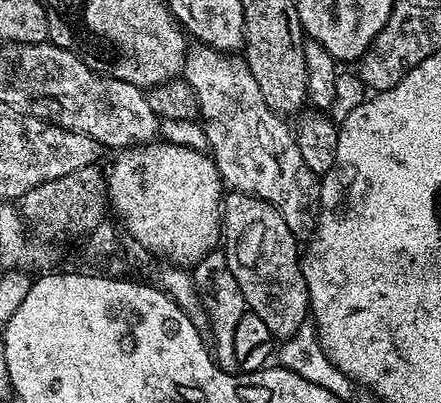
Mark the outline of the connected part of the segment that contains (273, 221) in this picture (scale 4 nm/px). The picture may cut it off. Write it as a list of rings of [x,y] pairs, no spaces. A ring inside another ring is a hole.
[[[227,191],[221,202],[221,211],[220,240],[228,258],[228,270],[232,270],[232,278],[236,278],[240,294],[244,294],[247,309],[254,312],[256,318],[262,319],[264,326],[268,326],[268,330],[274,335],[275,341],[291,340],[296,330],[300,330],[300,326],[307,323],[310,316],[310,299],[302,273],[299,237],[294,236],[292,230],[288,230],[288,222],[284,222],[280,210],[260,198],[249,196],[247,192]]]

